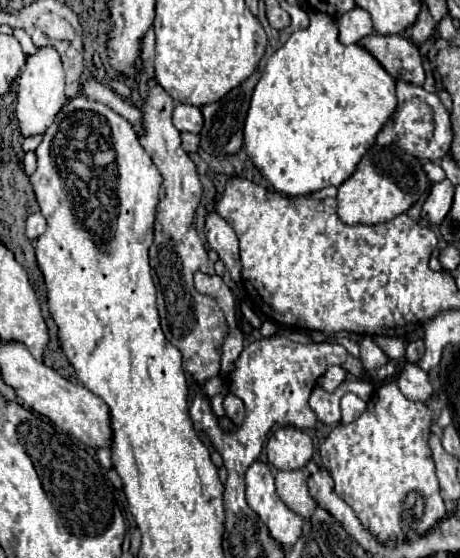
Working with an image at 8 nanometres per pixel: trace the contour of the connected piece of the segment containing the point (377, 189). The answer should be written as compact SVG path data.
M373 146L359 162L355 174L339 186L337 216L345 224L383 224L407 212L427 190L427 174L415 156L397 146Z

